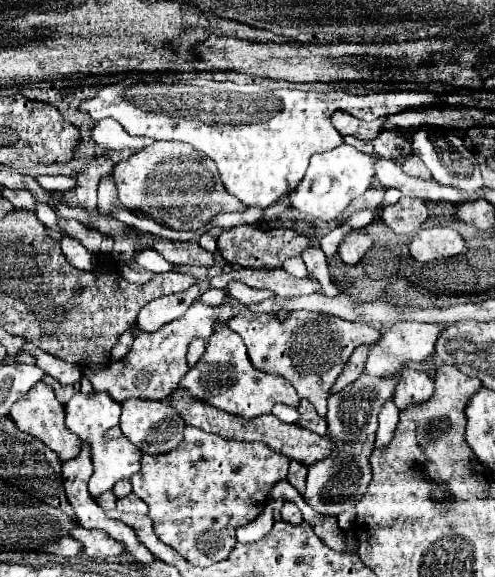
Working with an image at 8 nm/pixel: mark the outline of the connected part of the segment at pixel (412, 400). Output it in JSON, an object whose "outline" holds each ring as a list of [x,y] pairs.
{"outline":[[[405,367],[401,371],[401,381],[397,385],[393,401],[395,401],[395,407],[403,411],[409,405],[419,405],[429,401],[431,395],[433,395],[433,381],[425,373],[411,371]]]}

